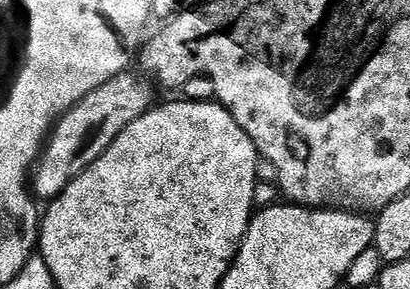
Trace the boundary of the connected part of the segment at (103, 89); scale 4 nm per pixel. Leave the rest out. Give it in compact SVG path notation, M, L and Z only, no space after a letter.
M127 69L122 75L111 77L111 81L87 93L83 101L75 104L57 122L31 175L31 190L38 200L52 201L61 195L63 189L75 181L75 177L79 177L92 163L99 161L103 153L107 153L115 137L119 137L119 133L123 133L131 121L143 117L154 106L154 84L144 74L136 74L132 75L132 70Z

